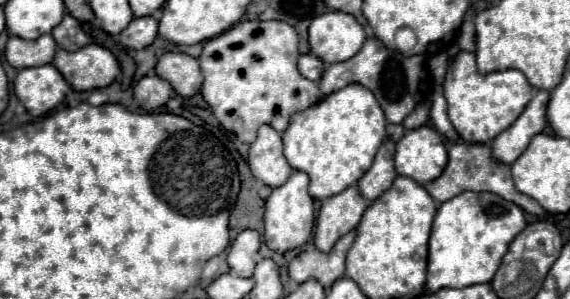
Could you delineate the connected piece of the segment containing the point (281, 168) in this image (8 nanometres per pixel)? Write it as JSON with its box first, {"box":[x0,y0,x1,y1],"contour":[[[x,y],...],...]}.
{"box":[249,125,291,187],"contour":[[[261,125],[257,139],[249,149],[249,167],[255,179],[263,181],[269,187],[279,187],[287,181],[291,165],[283,155],[281,133],[269,125]]]}

